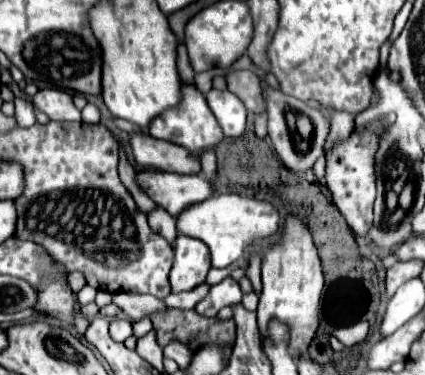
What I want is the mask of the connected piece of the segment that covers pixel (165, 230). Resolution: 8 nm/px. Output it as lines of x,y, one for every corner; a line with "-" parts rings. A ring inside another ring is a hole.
156,207
150,215
148,215
148,225
154,229
154,233
160,233
170,245
172,241
176,241
176,221
172,219
172,215
168,215
164,209

